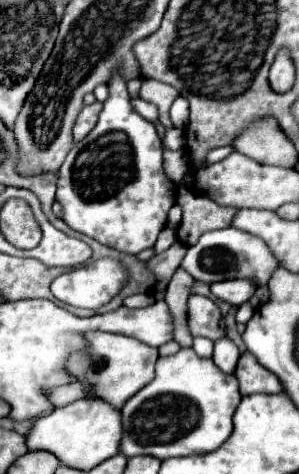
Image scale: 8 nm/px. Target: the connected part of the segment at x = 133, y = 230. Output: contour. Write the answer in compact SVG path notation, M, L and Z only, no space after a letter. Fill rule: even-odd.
M118 72L112 74L108 88L110 98L108 102L104 102L104 110L98 118L96 128L84 140L74 144L74 148L68 152L64 164L58 170L60 178L56 200L62 204L64 208L62 220L70 228L114 250L138 254L146 248L152 248L156 244L160 230L166 226L168 210L176 204L176 184L168 180L168 176L164 174L162 142L154 124L136 114L136 110L132 110L130 96L126 92L126 82Z

